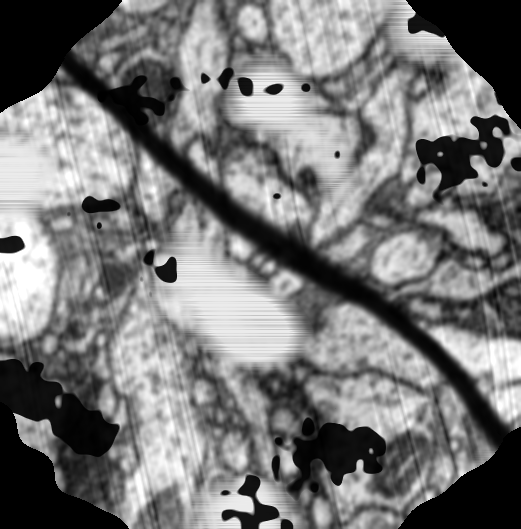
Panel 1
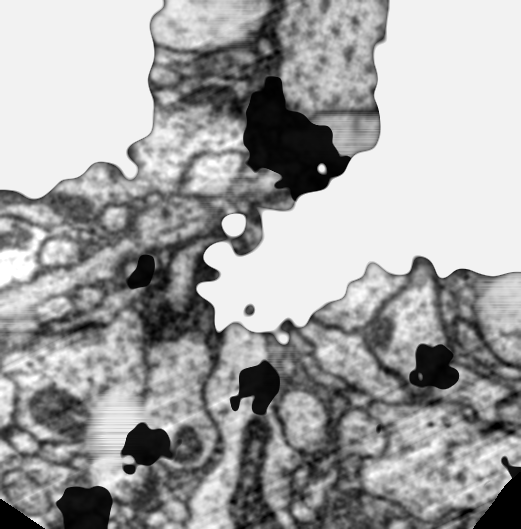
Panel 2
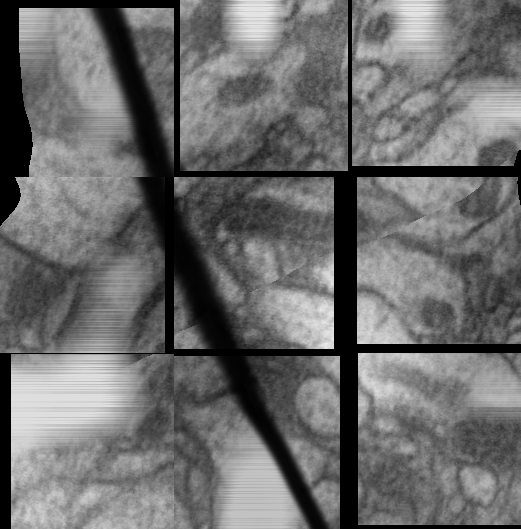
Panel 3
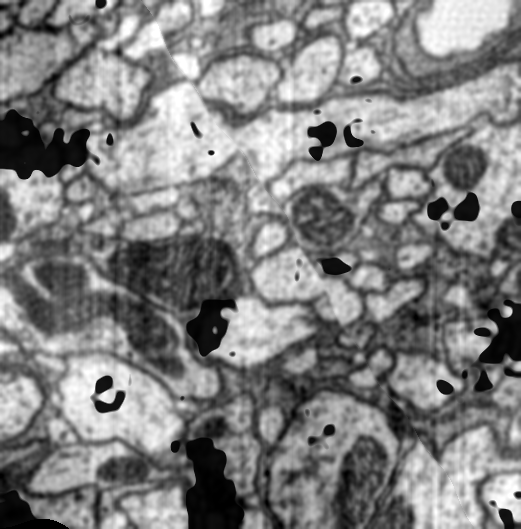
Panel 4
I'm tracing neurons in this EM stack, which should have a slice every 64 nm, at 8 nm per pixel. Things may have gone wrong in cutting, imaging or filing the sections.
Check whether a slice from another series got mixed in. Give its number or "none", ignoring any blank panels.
4

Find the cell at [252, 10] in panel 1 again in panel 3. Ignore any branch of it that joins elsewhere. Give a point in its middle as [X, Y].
[138, 464]

